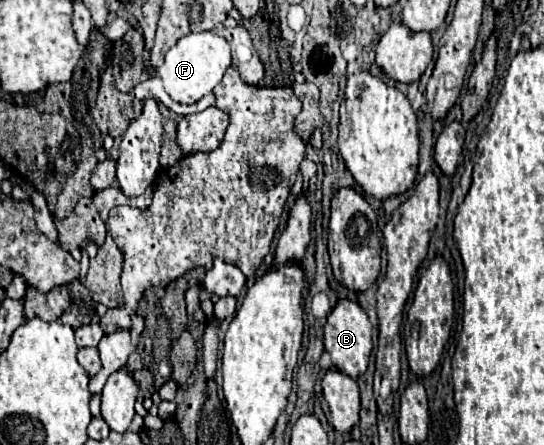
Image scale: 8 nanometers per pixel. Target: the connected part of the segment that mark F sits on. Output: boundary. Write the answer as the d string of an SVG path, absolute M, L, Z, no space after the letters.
M214 31L206 33L190 33L182 37L164 57L164 65L158 69L158 75L164 83L166 93L182 103L192 105L200 101L204 95L212 93L214 87L222 81L224 71L230 67L230 45L224 37L216 35Z

